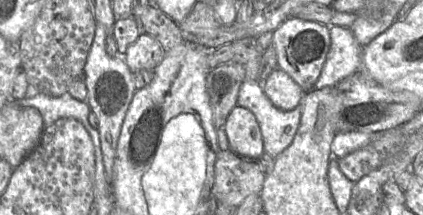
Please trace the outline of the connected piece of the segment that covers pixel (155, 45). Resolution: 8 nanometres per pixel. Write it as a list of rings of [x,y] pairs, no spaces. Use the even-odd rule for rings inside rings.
[[[146,32],[129,45],[123,59],[131,72],[140,69],[155,69],[164,56],[160,43]]]

